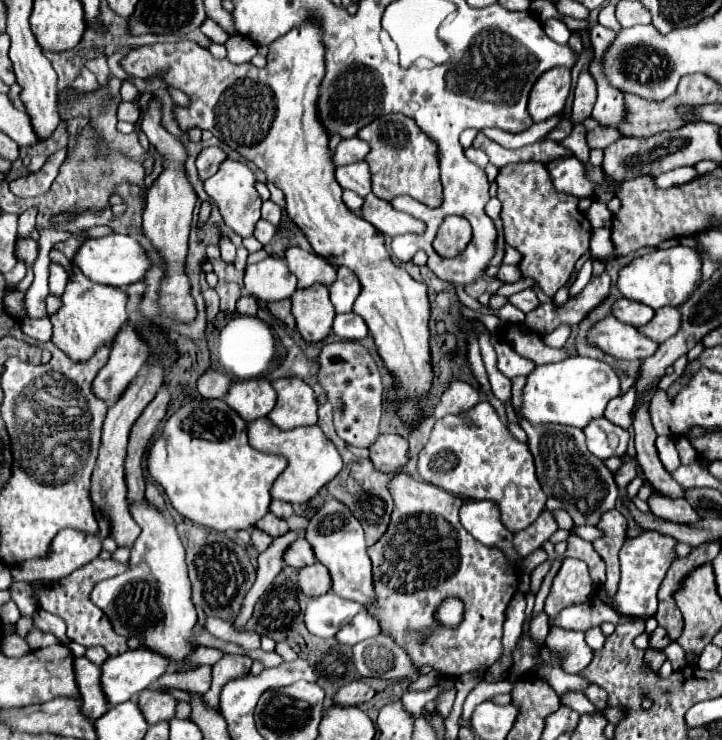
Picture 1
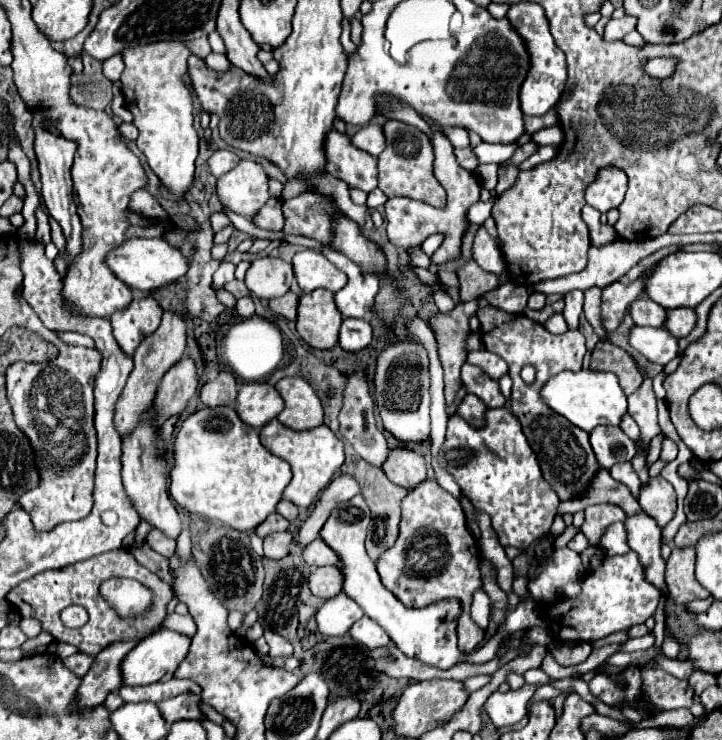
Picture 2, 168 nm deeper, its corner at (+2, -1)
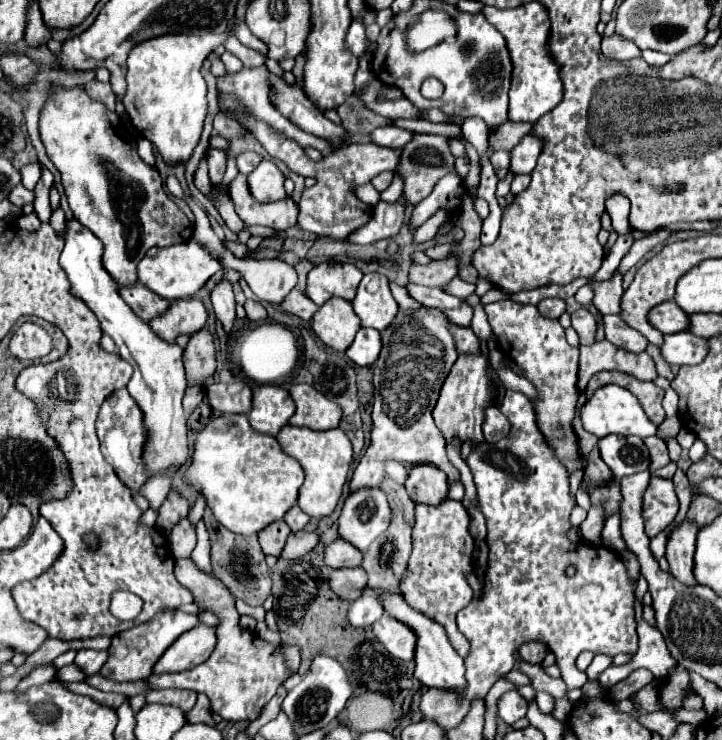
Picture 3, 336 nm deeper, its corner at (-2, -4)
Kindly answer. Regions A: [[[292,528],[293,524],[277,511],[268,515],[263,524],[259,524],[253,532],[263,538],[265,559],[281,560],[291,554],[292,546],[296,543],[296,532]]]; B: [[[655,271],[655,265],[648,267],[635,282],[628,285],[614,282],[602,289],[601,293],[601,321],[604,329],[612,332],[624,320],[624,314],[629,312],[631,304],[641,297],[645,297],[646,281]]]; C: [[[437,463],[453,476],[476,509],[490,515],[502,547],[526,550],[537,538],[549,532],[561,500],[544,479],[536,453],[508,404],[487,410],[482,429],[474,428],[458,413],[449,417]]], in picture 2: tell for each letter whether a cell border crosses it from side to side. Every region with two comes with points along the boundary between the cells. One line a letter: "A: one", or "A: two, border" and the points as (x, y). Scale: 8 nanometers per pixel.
A: two, border (291, 530), (285, 529), (272, 532), (263, 539)
B: one
C: one

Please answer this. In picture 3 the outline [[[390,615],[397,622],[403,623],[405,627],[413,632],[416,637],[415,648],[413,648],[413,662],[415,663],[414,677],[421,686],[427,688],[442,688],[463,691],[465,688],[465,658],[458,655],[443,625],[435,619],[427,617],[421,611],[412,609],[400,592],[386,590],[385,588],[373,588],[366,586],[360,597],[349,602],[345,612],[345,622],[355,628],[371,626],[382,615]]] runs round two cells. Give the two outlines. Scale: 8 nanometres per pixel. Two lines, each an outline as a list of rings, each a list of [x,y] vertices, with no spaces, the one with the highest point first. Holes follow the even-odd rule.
[[[366,586],[364,591],[374,594],[382,608],[384,608],[385,614],[396,619],[397,622],[403,623],[405,627],[409,627],[409,630],[416,637],[415,648],[413,648],[413,662],[415,663],[413,674],[415,680],[420,682],[421,686],[427,688],[463,691],[465,688],[465,658],[460,657],[456,649],[452,647],[443,625],[437,623],[435,619],[427,617],[421,611],[412,609],[400,592],[371,586]]]
[[[364,591],[360,597],[349,602],[345,622],[355,628],[370,627],[382,615],[385,615],[385,612],[378,599],[374,594]]]

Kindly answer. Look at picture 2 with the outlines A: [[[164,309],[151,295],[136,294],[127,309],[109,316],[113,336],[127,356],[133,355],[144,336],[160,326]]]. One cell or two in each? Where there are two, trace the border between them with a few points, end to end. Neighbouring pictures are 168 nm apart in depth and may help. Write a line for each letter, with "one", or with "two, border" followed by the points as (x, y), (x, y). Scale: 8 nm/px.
A: one

